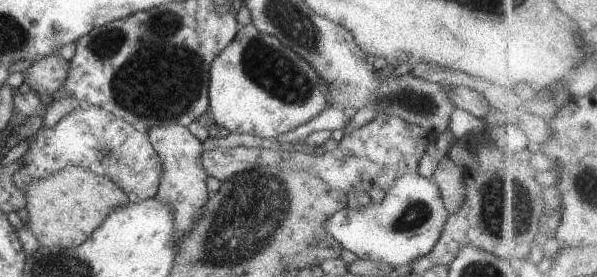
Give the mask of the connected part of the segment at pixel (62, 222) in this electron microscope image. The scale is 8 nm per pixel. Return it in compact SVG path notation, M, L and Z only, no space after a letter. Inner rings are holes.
M77 164L65 166L47 178L35 178L27 182L23 194L26 200L23 215L28 222L25 228L31 230L40 247L46 248L77 248L101 226L101 222L113 210L130 204L125 192L109 178L94 174Z

